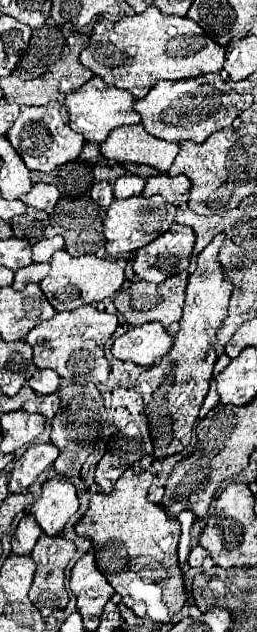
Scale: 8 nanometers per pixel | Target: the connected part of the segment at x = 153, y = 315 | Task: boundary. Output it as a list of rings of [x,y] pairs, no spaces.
[[[181,272],[181,274],[165,280],[165,284],[149,284],[149,282],[137,280],[127,290],[121,290],[115,296],[113,304],[115,304],[117,312],[123,314],[125,322],[131,326],[141,326],[145,322],[161,322],[163,326],[169,326],[171,322],[177,322],[181,318],[187,280],[189,280],[187,272]]]

